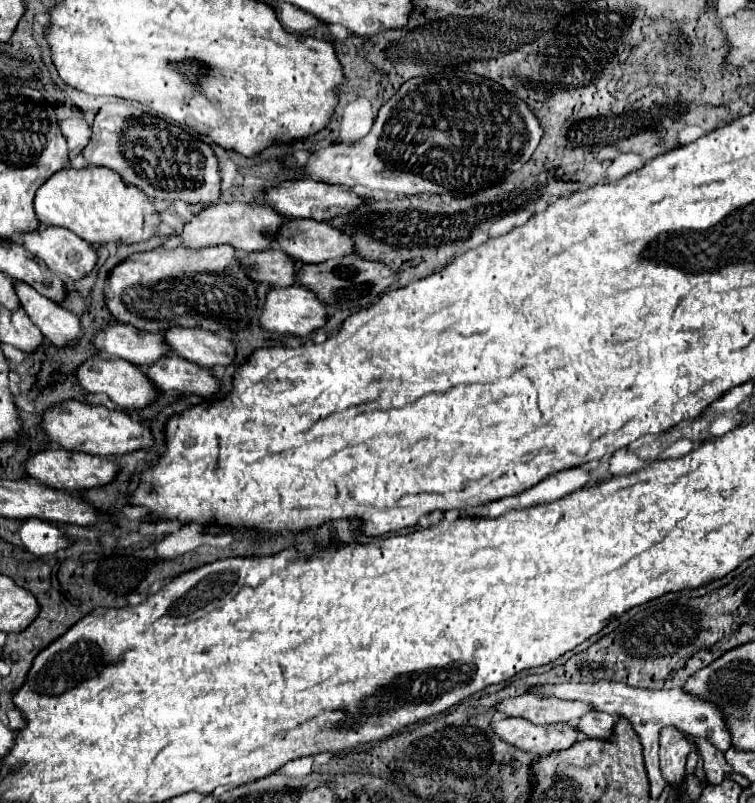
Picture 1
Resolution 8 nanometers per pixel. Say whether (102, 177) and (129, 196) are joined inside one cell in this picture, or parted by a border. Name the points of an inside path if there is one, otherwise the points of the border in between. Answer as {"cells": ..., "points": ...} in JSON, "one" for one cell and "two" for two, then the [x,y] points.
{"cells":"one","points":[[111,196]]}

